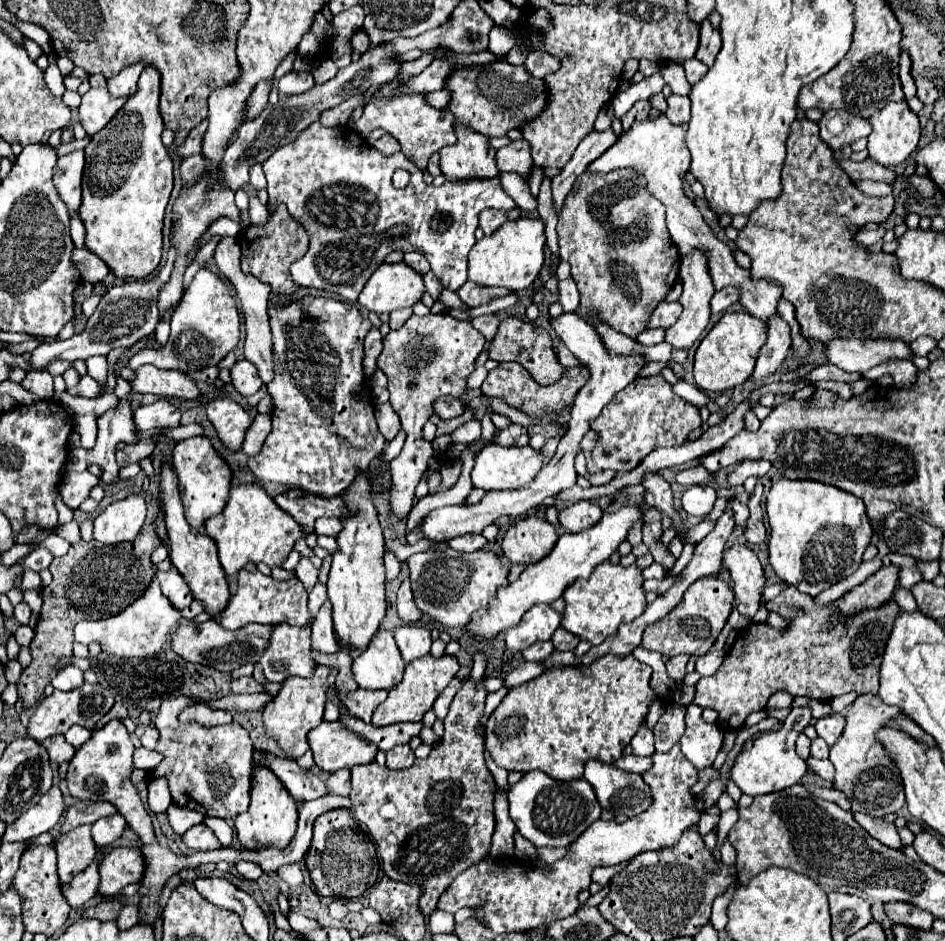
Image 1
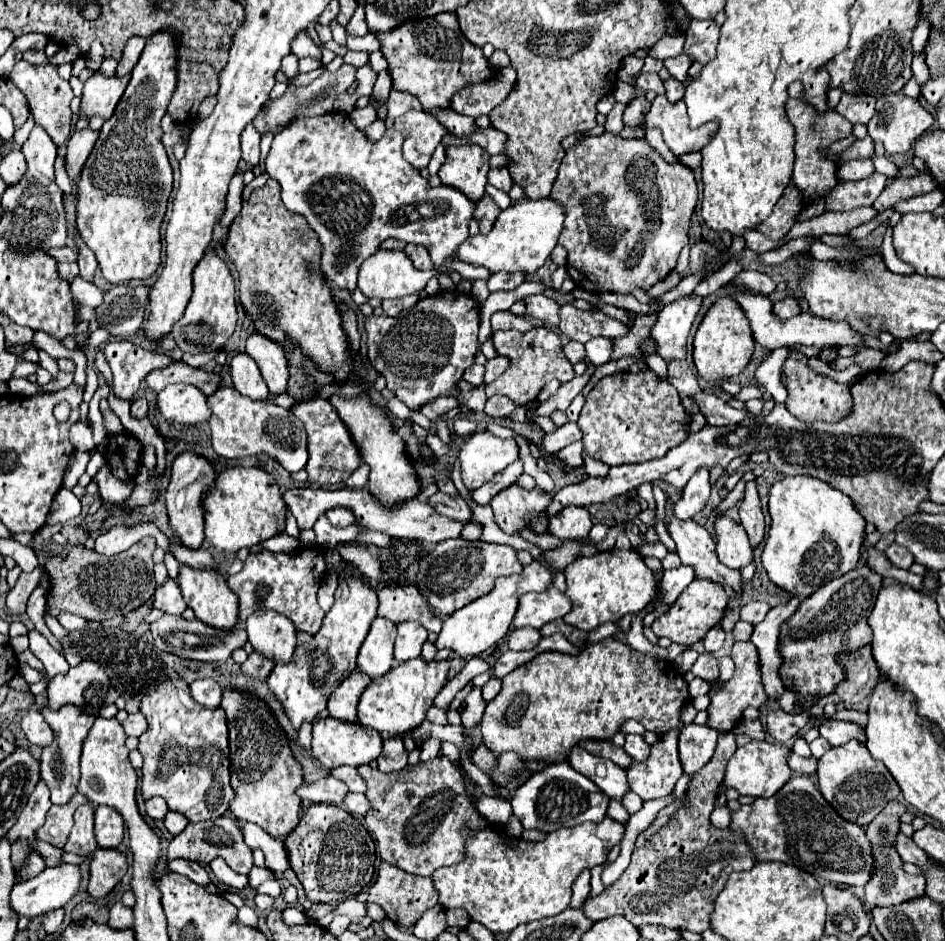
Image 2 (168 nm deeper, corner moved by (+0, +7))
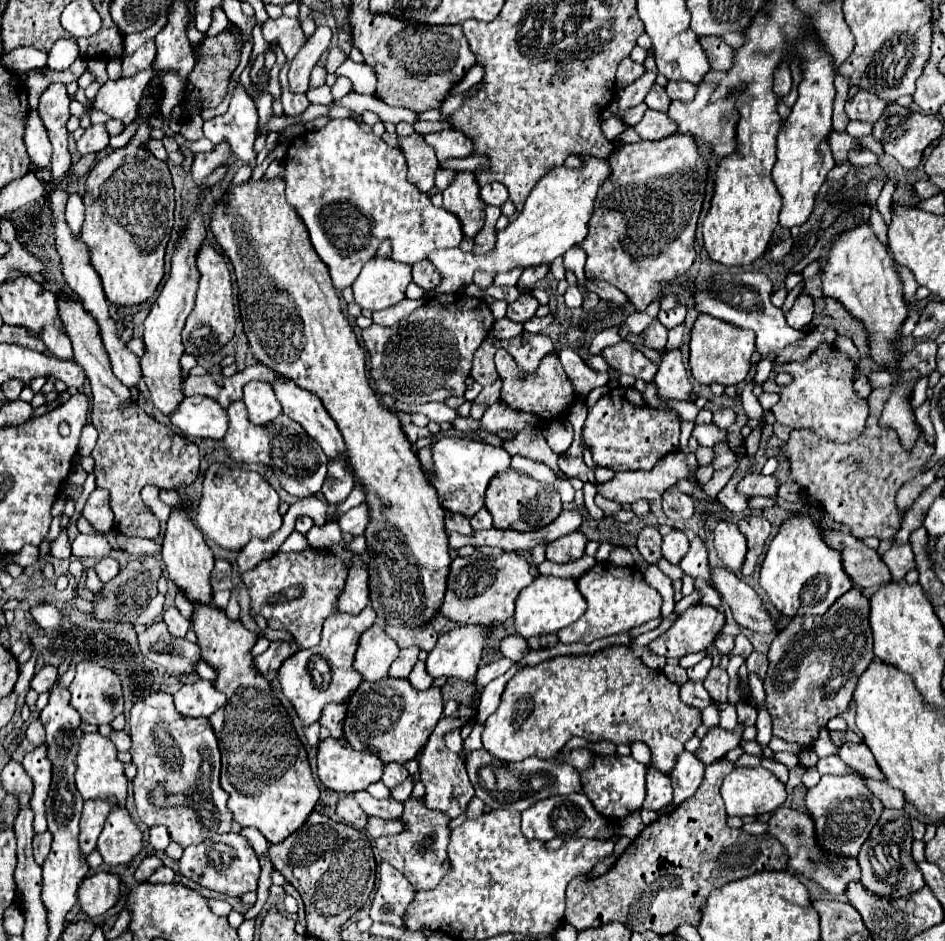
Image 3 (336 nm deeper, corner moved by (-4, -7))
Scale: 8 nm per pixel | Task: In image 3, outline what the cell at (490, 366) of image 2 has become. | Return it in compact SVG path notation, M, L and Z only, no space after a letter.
M483 342L476 350L474 354L474 364L472 364L472 372L470 376L486 386L486 384L492 384L496 378L498 378L498 372L496 372L496 366L494 366L494 355L496 354L496 346L492 342Z

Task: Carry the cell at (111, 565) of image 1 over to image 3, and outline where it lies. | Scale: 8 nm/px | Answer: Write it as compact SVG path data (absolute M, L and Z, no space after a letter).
M154 556L132 558L126 564L126 568L122 568L118 572L118 576L104 586L102 594L94 596L94 600L92 600L94 606L96 606L94 616L98 620L112 620L112 622L130 622L130 624L134 624L134 620L144 612L148 602L158 594L156 582L158 582L160 576L162 576L162 562L156 560Z

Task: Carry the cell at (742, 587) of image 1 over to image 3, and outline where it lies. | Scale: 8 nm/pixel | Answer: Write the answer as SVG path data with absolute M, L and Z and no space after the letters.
M718 522L714 530L714 548L718 552L718 558L734 572L740 572L742 560L746 556L746 538L732 522Z

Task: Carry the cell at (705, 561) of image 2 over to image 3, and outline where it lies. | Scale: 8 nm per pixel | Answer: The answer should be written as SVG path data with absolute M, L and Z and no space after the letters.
M714 568L712 586L720 592L720 596L724 596L722 600L730 606L732 616L740 626L754 632L776 630L776 622L770 618L760 596L746 582L736 578L736 574L724 568Z

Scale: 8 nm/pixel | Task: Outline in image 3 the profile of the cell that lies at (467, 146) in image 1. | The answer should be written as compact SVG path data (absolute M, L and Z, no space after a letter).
M458 172L454 182L442 192L444 210L458 216L466 238L474 238L484 224L484 204L478 192L480 186L472 172Z

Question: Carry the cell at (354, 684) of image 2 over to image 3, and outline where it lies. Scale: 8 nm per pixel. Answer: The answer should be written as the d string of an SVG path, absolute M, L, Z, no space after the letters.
M326 704L320 716L320 726L326 726L332 738L342 738L344 716L346 716L346 704Z

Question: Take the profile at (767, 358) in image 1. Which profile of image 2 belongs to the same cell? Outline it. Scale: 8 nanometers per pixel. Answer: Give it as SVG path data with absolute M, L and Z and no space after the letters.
M788 296L788 298L778 300L778 302L774 304L774 314L778 314L780 320L790 320L790 318L794 318L798 312L800 312L800 302L798 302L798 298Z

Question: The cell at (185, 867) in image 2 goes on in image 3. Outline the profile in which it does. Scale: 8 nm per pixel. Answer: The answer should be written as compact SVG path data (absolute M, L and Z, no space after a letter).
M160 866L150 878L148 878L148 882L160 882L160 884L164 884L164 882L172 882L174 880L174 872L172 872L172 868L168 868L168 866Z

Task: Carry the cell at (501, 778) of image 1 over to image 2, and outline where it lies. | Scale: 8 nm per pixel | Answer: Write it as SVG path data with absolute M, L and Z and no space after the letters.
M474 688L468 698L462 702L460 706L460 716L462 716L462 724L466 728L476 728L482 720L482 714L484 714L484 708L486 708L486 702L482 698L482 690L480 688Z

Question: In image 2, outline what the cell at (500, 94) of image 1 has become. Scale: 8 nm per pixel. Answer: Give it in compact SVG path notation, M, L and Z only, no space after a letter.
M444 12L414 22L404 22L390 34L378 34L382 52L388 60L388 70L396 90L406 90L422 102L424 110L436 112L450 108L452 96L470 84L482 84L496 78L498 68L492 68L480 48L474 48L458 30L456 14Z

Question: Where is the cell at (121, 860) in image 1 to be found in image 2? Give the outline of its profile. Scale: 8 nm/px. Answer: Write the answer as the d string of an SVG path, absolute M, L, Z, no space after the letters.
M98 848L90 862L88 894L92 898L104 898L128 872L128 858L116 848Z

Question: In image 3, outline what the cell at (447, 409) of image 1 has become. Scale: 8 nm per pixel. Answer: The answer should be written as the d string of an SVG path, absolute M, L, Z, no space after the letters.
M498 378L494 384L484 386L482 392L478 394L476 402L486 402L486 404L494 404L500 398L500 390L502 390L502 380Z

